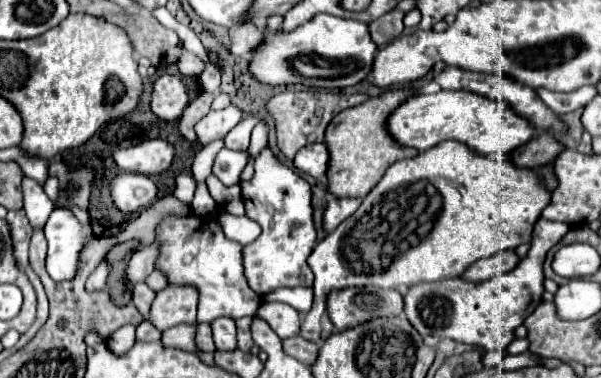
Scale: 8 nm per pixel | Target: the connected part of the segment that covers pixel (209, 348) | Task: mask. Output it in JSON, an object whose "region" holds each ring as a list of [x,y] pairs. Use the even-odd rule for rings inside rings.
{"region":[[[200,323],[197,326],[195,343],[199,350],[203,352],[213,352],[216,350],[210,323]]]}

